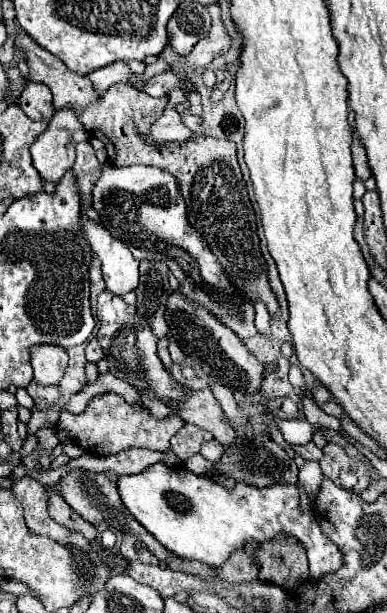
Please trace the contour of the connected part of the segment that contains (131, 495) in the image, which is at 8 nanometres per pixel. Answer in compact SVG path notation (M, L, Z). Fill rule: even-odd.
M162 462L148 466L140 474L118 476L116 486L132 516L162 546L180 558L200 560L220 568L230 554L238 548L244 548L248 540L260 544L284 532L296 536L304 544L312 580L338 570L344 562L338 546L320 530L314 516L300 510L298 490L294 490L294 486L274 484L270 488L256 488L236 484L234 490L226 490L216 480L208 480L184 468L170 468Z

